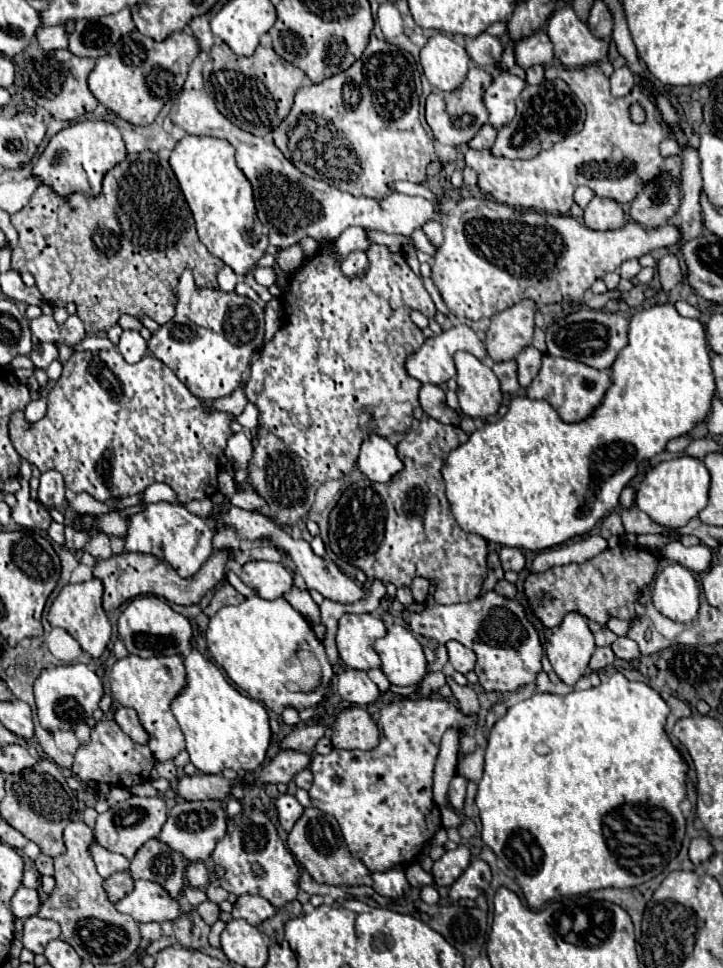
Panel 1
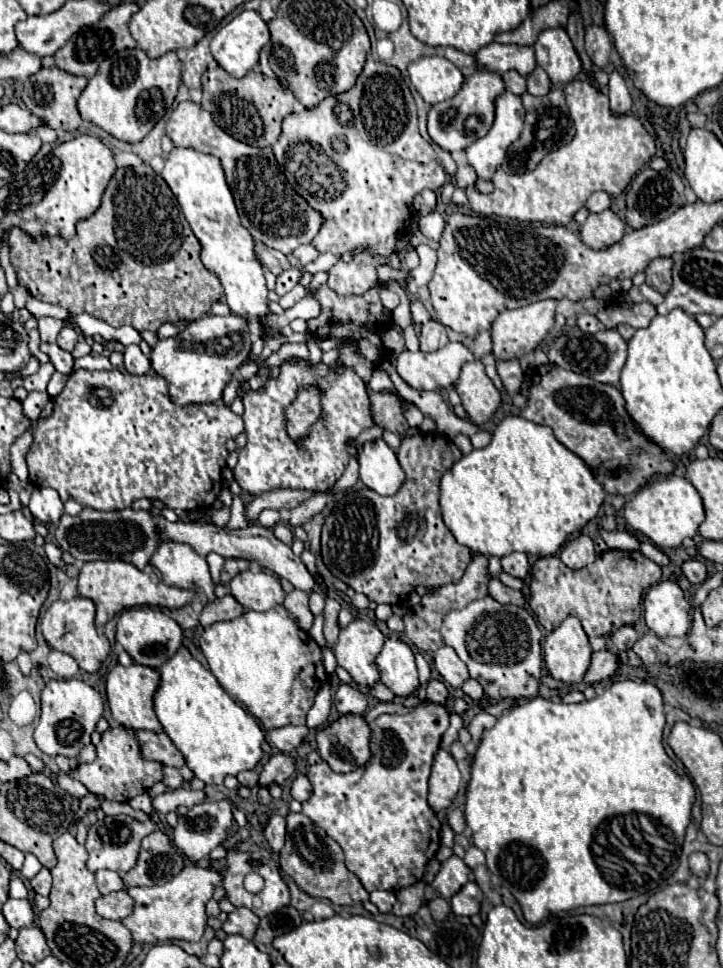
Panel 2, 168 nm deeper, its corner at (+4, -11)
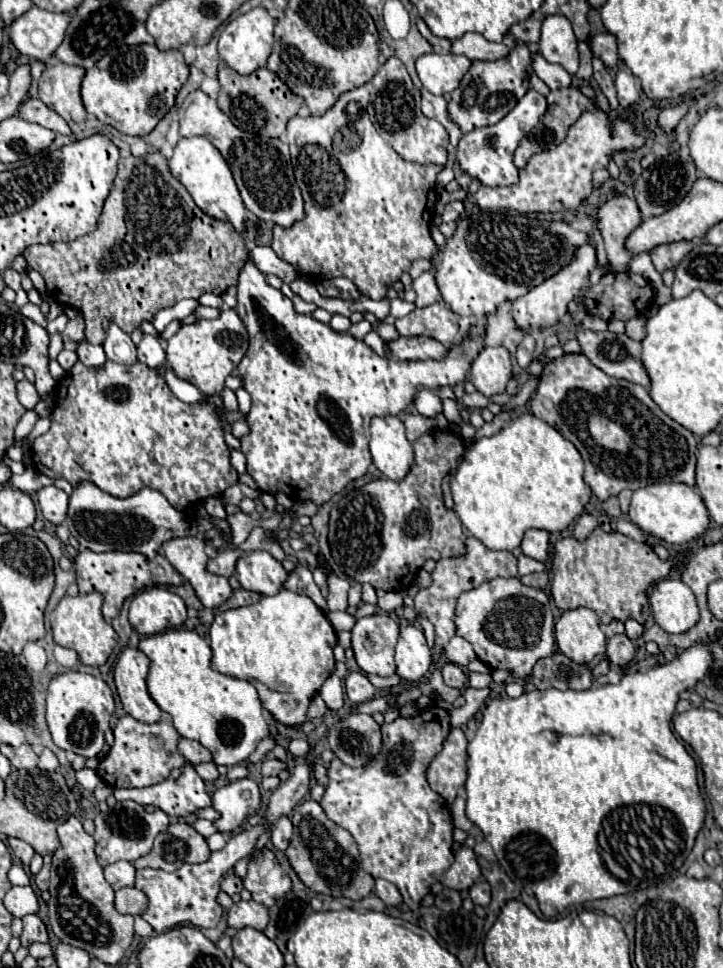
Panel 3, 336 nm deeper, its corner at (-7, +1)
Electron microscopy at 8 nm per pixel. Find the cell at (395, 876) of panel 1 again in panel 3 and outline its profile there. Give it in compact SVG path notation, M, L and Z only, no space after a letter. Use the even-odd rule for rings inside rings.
M378 878L378 880L376 880L374 894L376 894L384 904L388 904L388 906L400 906L400 904L402 904L402 896L400 896L398 888L396 888L392 882L388 882L388 880Z

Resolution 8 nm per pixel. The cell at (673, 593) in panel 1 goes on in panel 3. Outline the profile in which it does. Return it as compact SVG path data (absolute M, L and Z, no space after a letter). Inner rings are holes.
M666 578L654 584L650 596L652 616L668 634L688 632L698 620L694 592L680 578Z

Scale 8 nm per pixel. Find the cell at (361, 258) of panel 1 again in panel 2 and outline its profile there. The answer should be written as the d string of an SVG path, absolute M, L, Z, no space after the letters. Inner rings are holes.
M367 60L355 88L345 94L325 98L317 108L303 110L299 114L289 114L283 120L283 132L273 146L277 162L281 162L287 182L323 216L323 228L311 244L323 254L331 252L341 256L359 246L375 250L375 254L355 254L351 262L339 260L327 272L327 286L341 296L361 296L375 284L381 284L377 268L389 264L389 256L395 252L397 234L405 228L405 222L413 216L413 198L429 188L437 190L445 182L445 170L437 162L433 146L417 130L417 108L415 100L405 86L401 72L393 66Z

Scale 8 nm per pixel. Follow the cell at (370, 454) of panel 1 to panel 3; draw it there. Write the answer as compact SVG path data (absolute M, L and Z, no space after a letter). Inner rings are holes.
M396 416L374 418L370 434L370 452L374 466L386 478L400 482L414 462L412 444L404 436L404 424Z

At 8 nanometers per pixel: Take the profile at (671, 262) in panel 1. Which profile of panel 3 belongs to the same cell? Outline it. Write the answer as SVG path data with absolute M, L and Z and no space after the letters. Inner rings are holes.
M672 242L672 244L662 244L662 246L656 246L654 250L650 250L650 256L652 256L652 262L654 262L654 268L662 274L664 270L674 270L680 260L690 252L692 248L692 242Z

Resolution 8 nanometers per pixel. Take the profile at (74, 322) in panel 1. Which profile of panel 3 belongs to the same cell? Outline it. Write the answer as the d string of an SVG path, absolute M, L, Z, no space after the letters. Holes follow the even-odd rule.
M82 318L68 320L68 326L66 326L66 330L62 334L64 334L64 340L82 342L84 340L84 320Z

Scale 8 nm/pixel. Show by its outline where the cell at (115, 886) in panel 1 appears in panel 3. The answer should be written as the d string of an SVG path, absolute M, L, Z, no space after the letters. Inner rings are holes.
M126 886L126 888L116 890L114 904L116 904L116 910L118 910L120 914L132 914L132 916L138 916L138 914L142 914L142 912L146 910L148 898L146 898L146 894L140 892L138 888Z

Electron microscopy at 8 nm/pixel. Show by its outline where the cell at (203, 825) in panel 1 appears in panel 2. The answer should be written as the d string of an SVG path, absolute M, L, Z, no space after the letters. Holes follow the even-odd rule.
M229 798L219 802L203 802L193 806L187 816L179 818L173 830L173 844L191 860L205 858L229 834L233 824L233 802Z

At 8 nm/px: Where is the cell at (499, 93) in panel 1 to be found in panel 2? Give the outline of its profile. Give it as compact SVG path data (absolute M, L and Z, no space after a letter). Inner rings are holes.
M503 92L495 100L495 122L491 130L487 136L465 148L467 164L477 172L481 180L493 180L493 174L501 166L507 148L519 138L523 130L523 118L525 110L519 96Z

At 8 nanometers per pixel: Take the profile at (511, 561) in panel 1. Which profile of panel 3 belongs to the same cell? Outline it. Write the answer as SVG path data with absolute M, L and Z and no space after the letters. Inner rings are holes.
M528 530L522 538L522 552L538 562L544 562L548 558L548 544L550 544L550 536L546 530Z

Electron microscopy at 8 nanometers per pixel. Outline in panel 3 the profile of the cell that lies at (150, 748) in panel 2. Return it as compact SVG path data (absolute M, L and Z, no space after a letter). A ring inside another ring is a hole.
M188 738L178 740L178 752L194 766L200 764L200 762L210 762L212 760L210 752L202 744L198 744L196 740L188 740Z

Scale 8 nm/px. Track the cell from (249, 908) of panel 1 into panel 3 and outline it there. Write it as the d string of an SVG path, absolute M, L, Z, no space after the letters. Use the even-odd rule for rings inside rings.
M240 900L228 910L228 926L232 928L252 926L252 928L264 930L266 924L268 924L268 908L254 900L248 900L248 902Z

